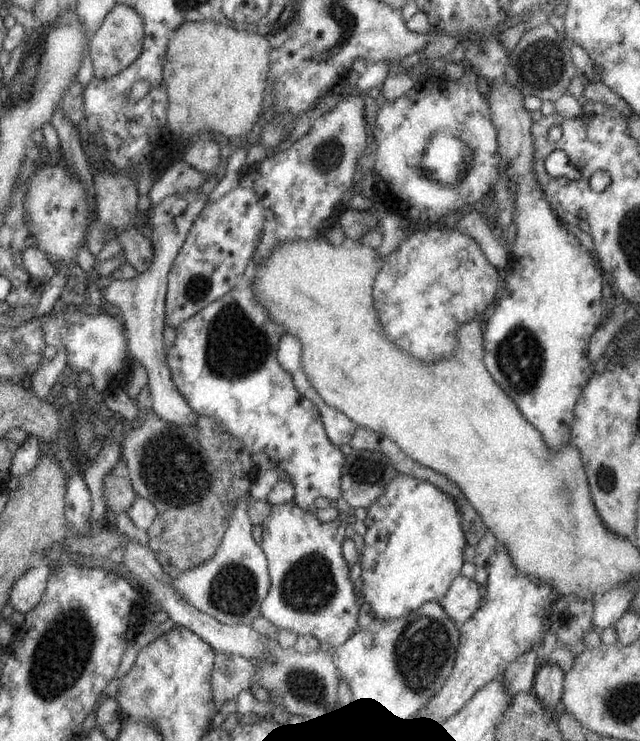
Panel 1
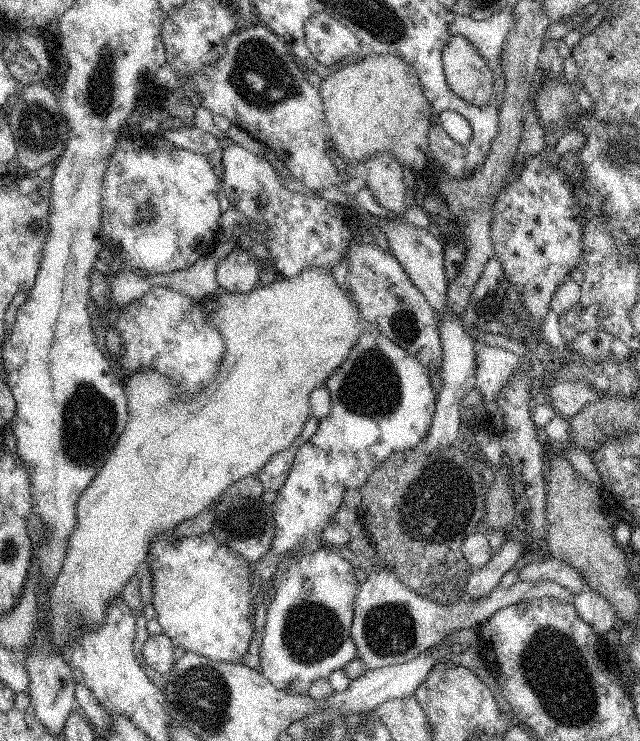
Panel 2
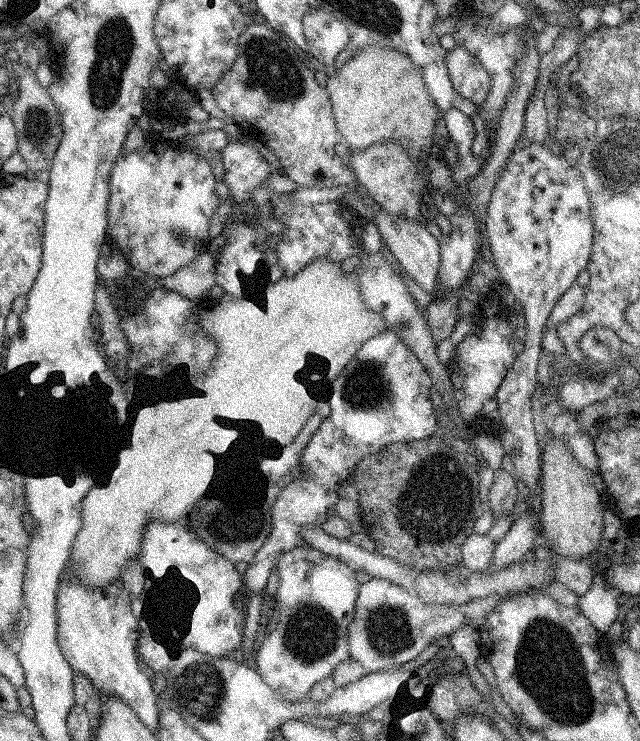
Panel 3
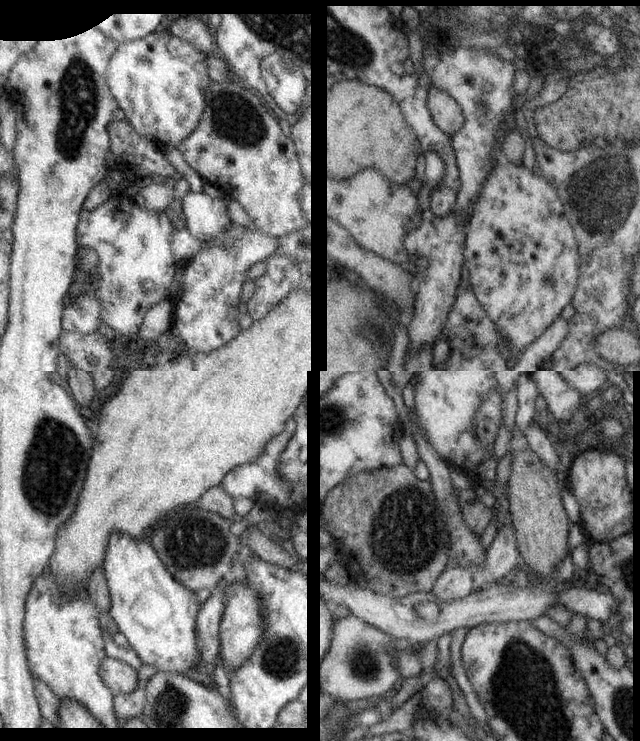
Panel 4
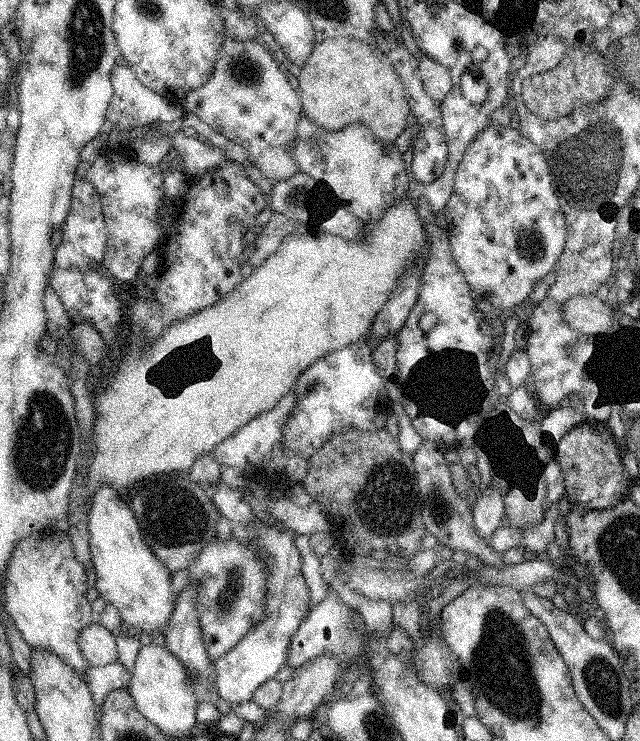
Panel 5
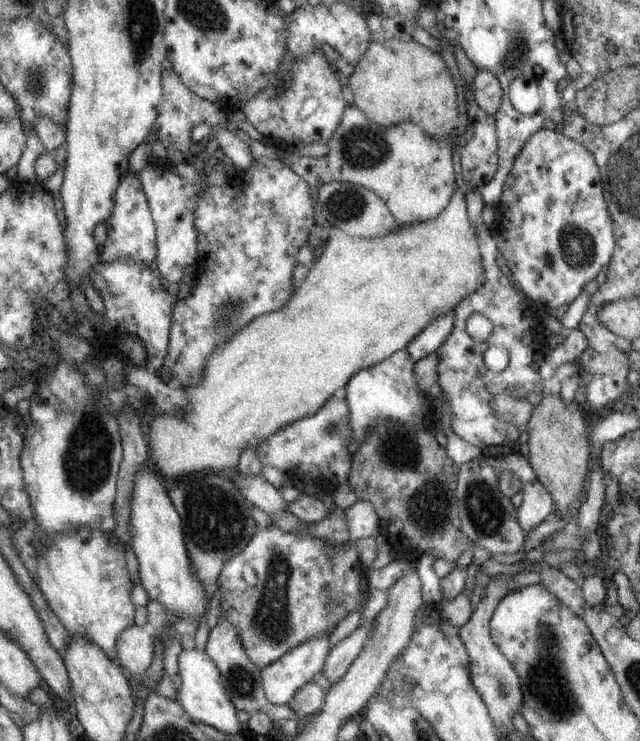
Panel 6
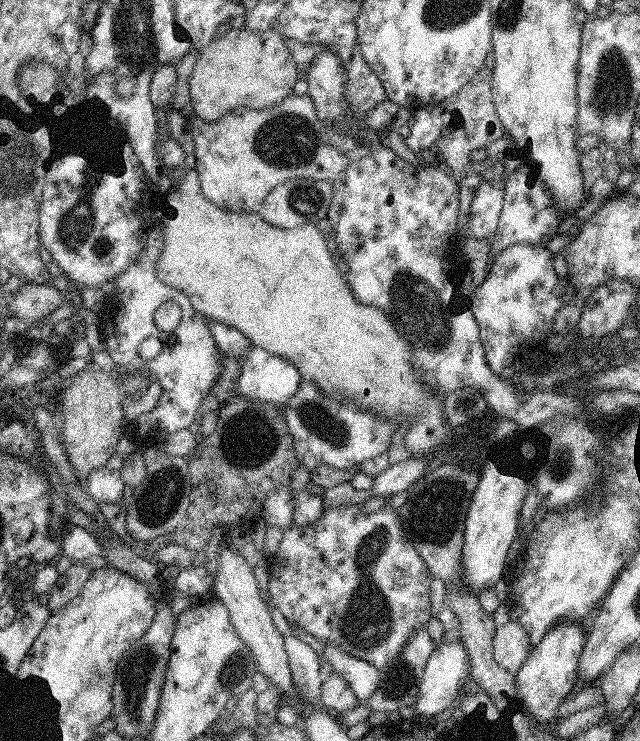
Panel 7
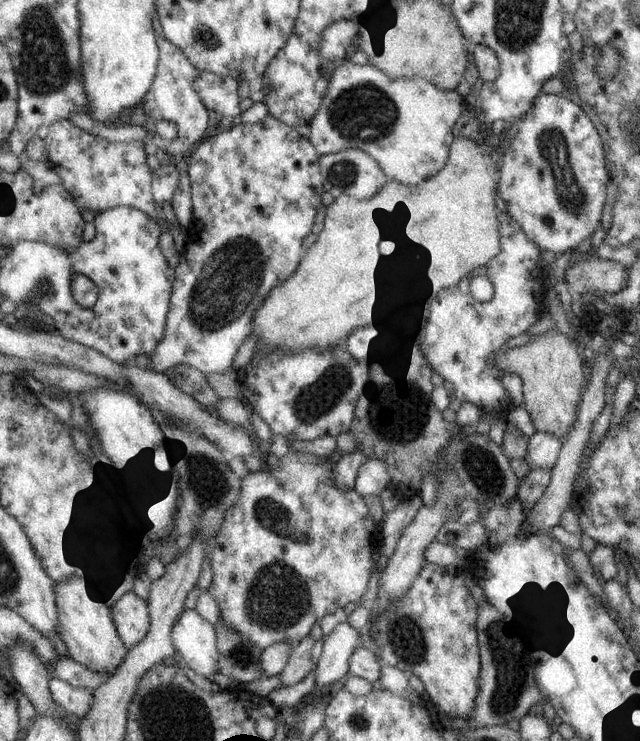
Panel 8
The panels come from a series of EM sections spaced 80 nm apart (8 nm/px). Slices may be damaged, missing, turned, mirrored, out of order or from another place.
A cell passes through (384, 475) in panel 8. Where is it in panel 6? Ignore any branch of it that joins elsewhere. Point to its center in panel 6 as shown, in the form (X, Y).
(361, 521)

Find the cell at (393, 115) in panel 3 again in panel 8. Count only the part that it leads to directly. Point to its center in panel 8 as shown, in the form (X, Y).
(410, 36)

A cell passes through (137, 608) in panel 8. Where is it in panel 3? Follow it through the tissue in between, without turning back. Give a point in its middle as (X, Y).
(155, 651)

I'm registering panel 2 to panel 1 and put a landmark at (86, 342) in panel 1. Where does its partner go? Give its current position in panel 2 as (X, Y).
(518, 372)

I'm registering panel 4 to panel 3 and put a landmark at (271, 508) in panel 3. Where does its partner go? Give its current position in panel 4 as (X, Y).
(238, 530)

